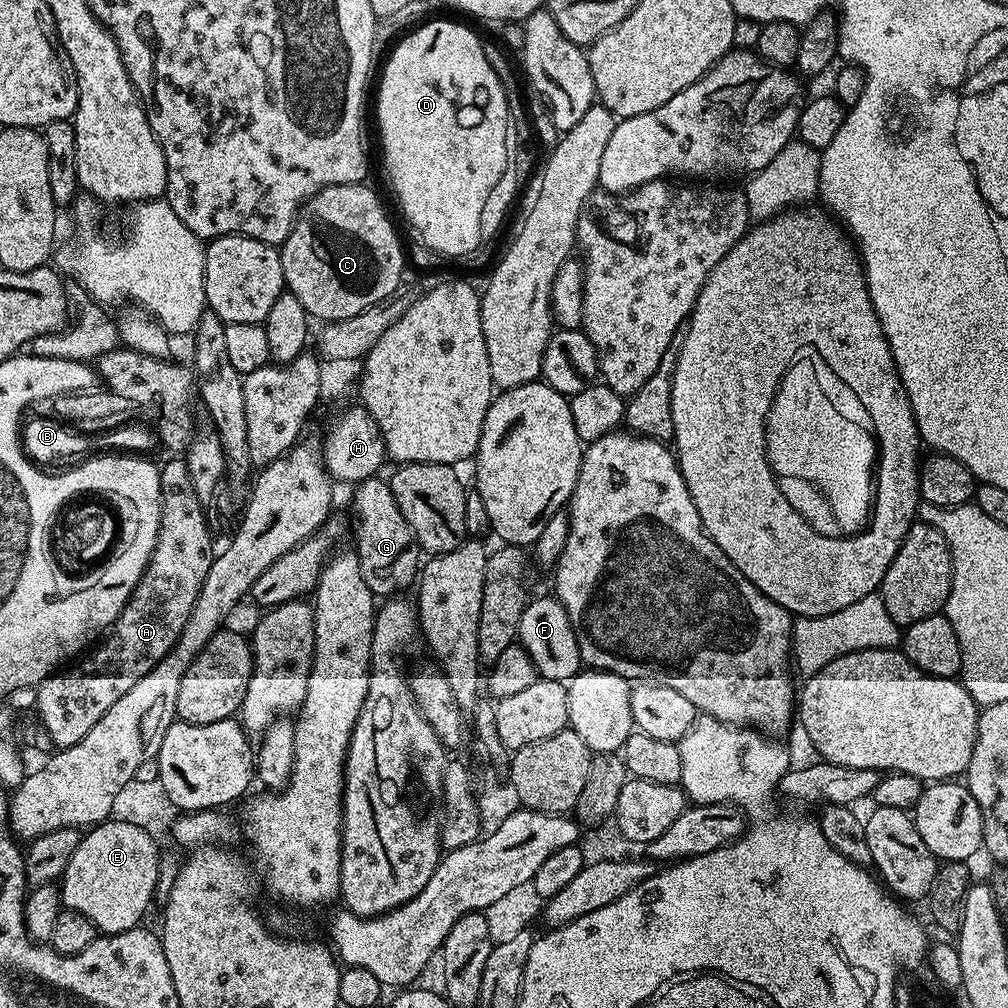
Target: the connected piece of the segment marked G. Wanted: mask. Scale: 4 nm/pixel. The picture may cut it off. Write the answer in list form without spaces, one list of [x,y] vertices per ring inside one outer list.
[[[387,479],[361,480],[355,485],[352,500],[356,503],[356,545],[354,551],[358,566],[362,566],[362,578],[377,598],[392,598],[403,588],[411,589],[422,567],[422,549],[416,543],[410,522],[402,518],[398,502],[394,502],[392,485]]]

